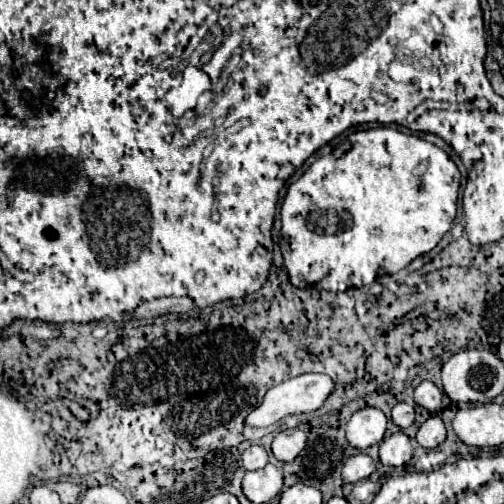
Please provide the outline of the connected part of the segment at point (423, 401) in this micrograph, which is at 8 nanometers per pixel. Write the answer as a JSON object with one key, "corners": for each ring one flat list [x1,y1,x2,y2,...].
{"corners":[[422,381,422,383,416,387,416,391,414,391,414,401,416,401,420,407,424,407,424,409,428,409,428,411,434,413,434,411,440,409,442,391,440,391,434,383]]}

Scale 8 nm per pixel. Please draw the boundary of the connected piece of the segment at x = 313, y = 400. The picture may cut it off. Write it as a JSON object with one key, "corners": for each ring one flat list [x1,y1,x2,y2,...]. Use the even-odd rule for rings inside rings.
{"corners":[[304,373,298,377,292,377,288,381,282,381,280,385,272,387,262,405,256,407,250,415,248,415,248,425,252,427,268,427,280,419,284,419,286,415,294,415,294,413,310,413,316,411,324,405,324,401,330,397,330,393,334,391,334,381,324,375,324,373]]}

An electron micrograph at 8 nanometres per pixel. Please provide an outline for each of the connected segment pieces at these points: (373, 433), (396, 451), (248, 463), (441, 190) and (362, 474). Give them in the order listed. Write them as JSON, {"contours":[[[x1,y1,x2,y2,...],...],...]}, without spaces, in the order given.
{"contours":[[[364,407,352,415,346,429,346,439,356,449,368,449,380,443,386,433,386,415,380,409]],[[398,431,380,443,380,463,390,467,402,467,412,459,412,441,406,433]],[[252,445,242,453,242,463,244,463,244,469,248,469,248,471,262,469,268,463,268,453,260,445]],[[376,127,376,129,368,129,368,131,356,131,352,135,346,137,346,141,342,141,330,155,324,155,320,159,316,159,308,171,288,187,288,193,284,197,282,209,280,209,280,219,282,219,282,255,284,255,284,265,288,269,288,277,290,283,296,287,322,287,326,291,346,291,350,287,362,287,371,285,379,275,395,274,404,269,408,263,412,263,416,257,432,251,438,241,450,231,452,221,456,217,458,189,460,189,460,171,456,167,456,163,448,157,448,153,444,153,440,147,436,147,434,143,428,143,420,137,414,135,406,135,398,129,392,127]],[[358,453,358,455,352,455,352,457,344,463,342,479,344,479,346,483,356,483,356,481,360,481,360,479,370,477,374,471,376,471,374,459,368,457,368,455,364,455,364,453]]]}

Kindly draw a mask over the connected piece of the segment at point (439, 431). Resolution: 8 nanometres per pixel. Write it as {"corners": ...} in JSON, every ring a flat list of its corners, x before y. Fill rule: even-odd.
{"corners":[[438,415,426,419,416,433,416,441,424,449,436,449,440,443,444,443,444,439,446,439,446,429]]}

